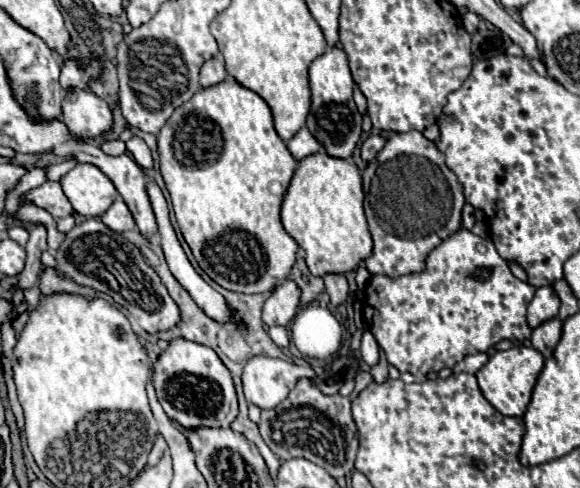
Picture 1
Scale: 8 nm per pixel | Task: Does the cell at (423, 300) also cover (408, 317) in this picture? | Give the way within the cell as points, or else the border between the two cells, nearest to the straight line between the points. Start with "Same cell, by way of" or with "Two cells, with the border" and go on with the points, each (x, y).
Same cell, by way of (417, 309)

